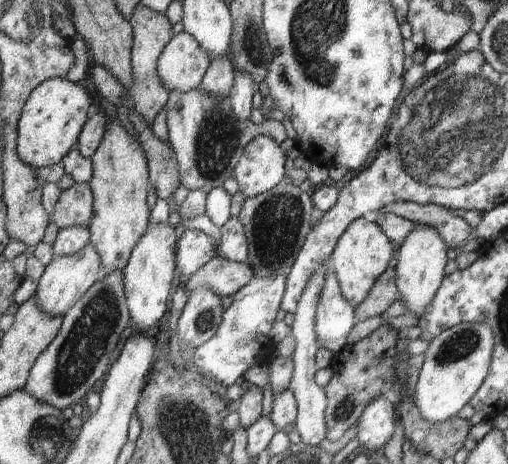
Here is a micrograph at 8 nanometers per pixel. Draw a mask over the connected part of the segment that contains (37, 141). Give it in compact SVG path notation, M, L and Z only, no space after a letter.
M54 77L37 85L25 101L18 120L16 151L19 158L39 171L60 163L75 146L93 106L92 98L82 82Z

